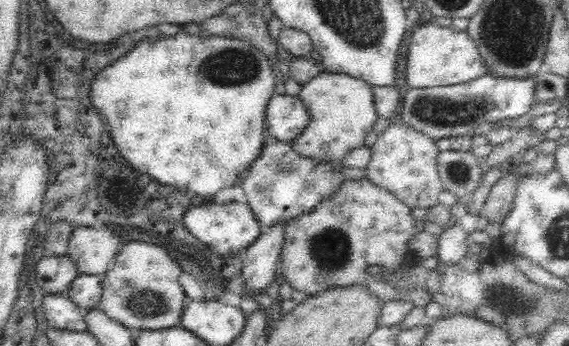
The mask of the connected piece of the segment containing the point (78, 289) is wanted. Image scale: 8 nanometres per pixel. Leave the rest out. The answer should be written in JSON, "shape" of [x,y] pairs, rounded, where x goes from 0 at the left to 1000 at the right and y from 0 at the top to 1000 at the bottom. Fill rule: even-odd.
{"shape":[[[139,792],[121,827],[116,855],[148,899],[176,884],[181,850],[178,801]]]}

